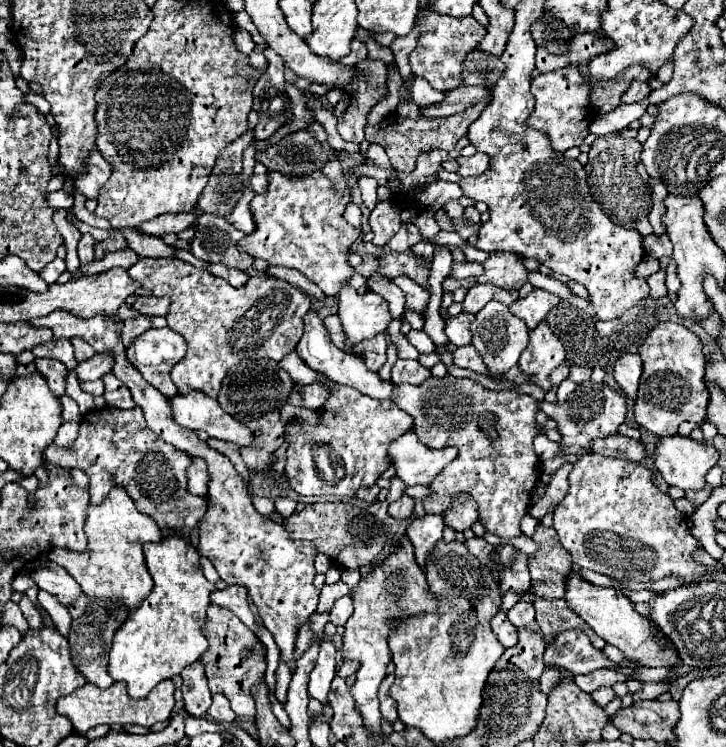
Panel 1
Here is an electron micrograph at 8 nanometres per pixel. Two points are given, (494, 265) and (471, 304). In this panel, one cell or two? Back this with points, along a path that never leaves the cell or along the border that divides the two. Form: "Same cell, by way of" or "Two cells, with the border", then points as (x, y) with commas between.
Two cells, with the border (469, 289), (473, 288), (473, 286), (476, 286), (477, 284), (484, 283), (494, 284), (495, 286), (500, 286), (504, 289), (519, 289)

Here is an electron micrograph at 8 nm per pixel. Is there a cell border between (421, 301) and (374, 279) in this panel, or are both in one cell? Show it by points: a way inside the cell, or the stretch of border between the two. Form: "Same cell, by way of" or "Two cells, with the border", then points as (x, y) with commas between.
Two cells, with the border (391, 279), (391, 282), (399, 286), (399, 288), (401, 288), (401, 290), (403, 291), (403, 294), (405, 294), (406, 309)

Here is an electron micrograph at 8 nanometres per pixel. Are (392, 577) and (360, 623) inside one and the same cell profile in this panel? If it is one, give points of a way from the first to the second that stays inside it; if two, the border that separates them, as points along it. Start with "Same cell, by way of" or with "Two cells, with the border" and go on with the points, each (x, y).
Same cell, by way of (383, 585), (364, 606)

